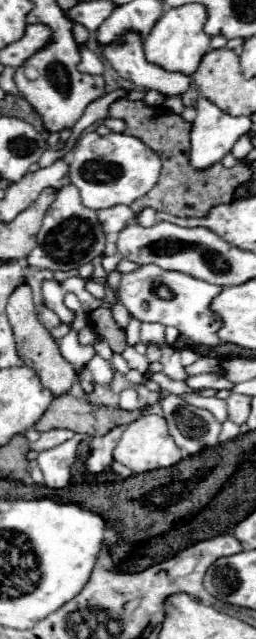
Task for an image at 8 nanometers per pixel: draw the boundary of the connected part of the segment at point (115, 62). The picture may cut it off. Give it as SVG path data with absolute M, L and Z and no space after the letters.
M125 34L125 44L101 48L109 64L121 78L129 80L141 90L157 90L163 96L183 96L191 88L191 78L179 72L167 72L143 56L143 38L139 34Z

